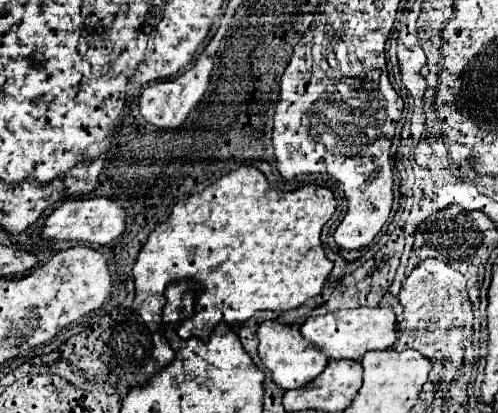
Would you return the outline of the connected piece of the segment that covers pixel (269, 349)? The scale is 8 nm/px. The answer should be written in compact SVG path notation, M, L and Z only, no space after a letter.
M267 320L259 326L259 358L269 368L273 382L283 390L301 388L309 380L315 380L325 370L325 366L329 362L323 352L319 352L315 346L311 346L299 334L299 330L295 330L287 324L273 322L273 320Z

